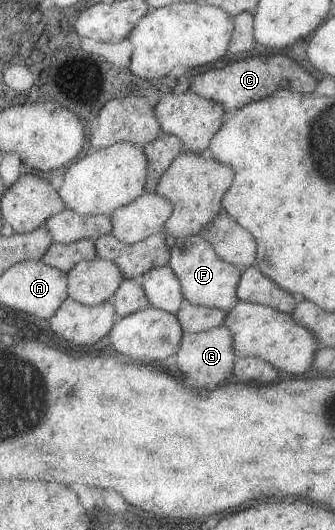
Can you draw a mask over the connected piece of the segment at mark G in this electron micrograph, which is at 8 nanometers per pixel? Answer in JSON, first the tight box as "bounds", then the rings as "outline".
{"bounds":[176,326,238,389],"outline":[[[221,326],[201,333],[184,333],[181,349],[176,353],[177,365],[187,379],[193,379],[197,387],[217,389],[227,379],[234,379],[234,367],[238,357],[233,349],[233,333],[229,327]]]}

